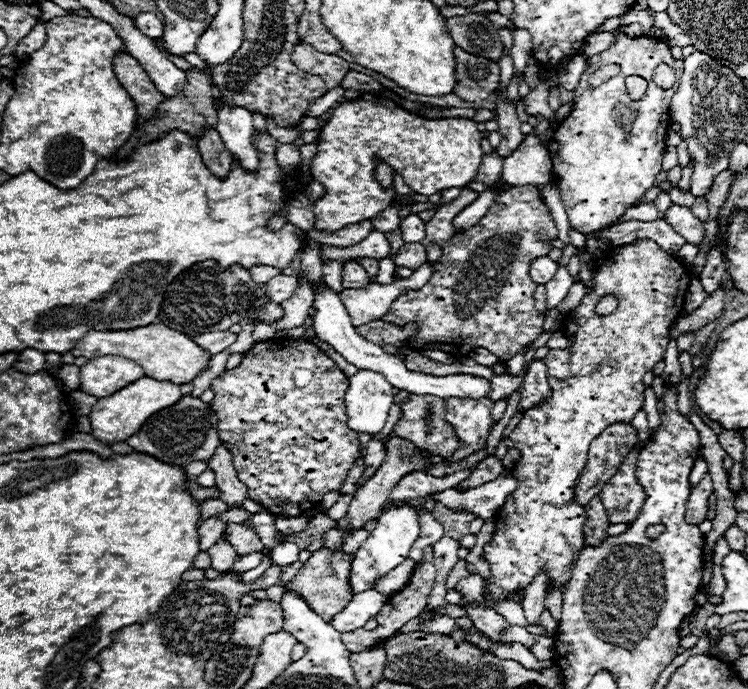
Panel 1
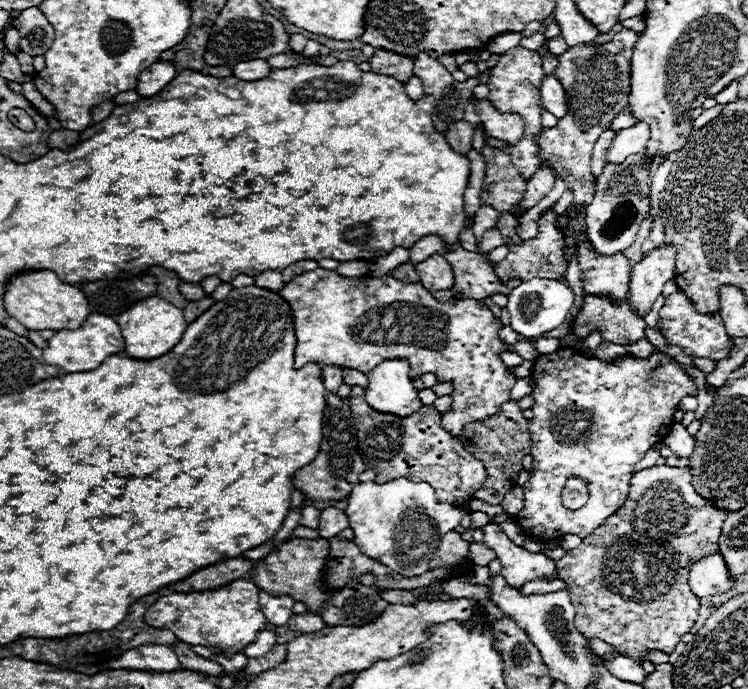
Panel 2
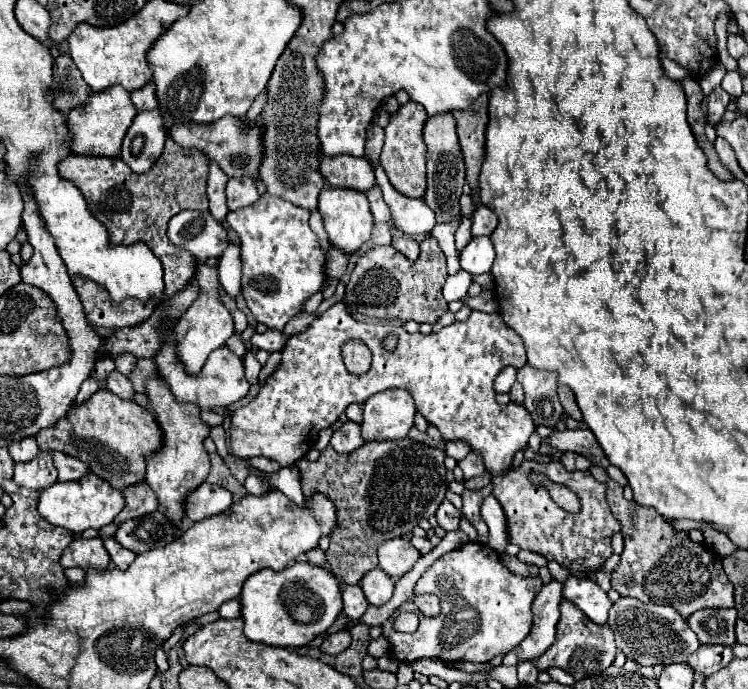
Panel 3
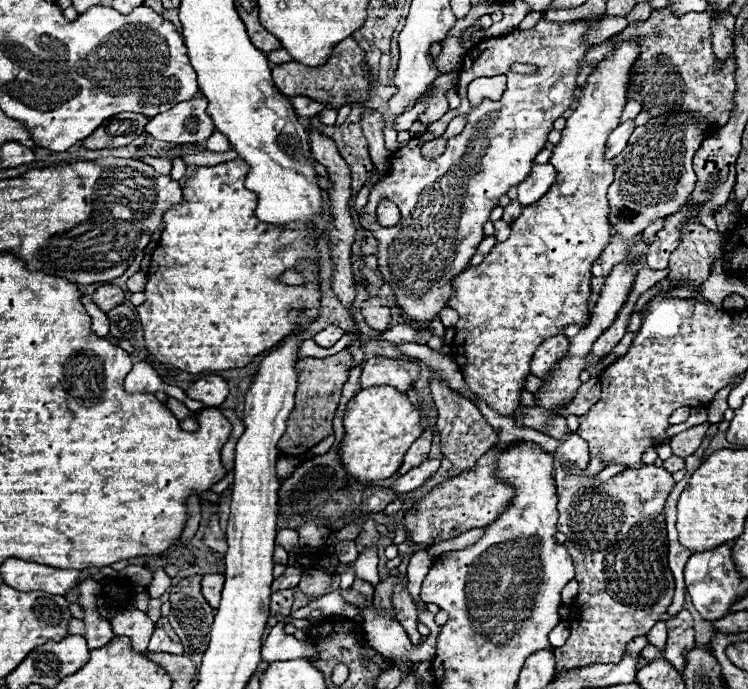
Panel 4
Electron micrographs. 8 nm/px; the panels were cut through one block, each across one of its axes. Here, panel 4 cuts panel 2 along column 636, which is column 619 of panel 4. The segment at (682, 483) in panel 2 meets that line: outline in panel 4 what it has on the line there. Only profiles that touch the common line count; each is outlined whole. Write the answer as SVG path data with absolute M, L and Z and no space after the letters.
M644 464L642 468L626 468L624 472L618 472L616 476L612 476L606 482L594 482L596 476L590 476L590 490L558 490L558 524L556 530L566 534L566 542L564 546L568 548L574 566L576 566L576 580L580 584L580 592L572 604L572 620L570 620L570 638L566 640L564 646L554 648L554 656L556 656L556 670L562 672L566 668L572 668L574 664L618 664L618 660L622 658L626 644L630 640L634 640L636 636L644 636L660 618L660 614L664 614L672 602L672 594L674 594L674 576L668 568L668 538L666 538L666 524L664 524L664 504L668 494L674 488L674 478L670 472L666 472L660 466L652 466L652 464Z

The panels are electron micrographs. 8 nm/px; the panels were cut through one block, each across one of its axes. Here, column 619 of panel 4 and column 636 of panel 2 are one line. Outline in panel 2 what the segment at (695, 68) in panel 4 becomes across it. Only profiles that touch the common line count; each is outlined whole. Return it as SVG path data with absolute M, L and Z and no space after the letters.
M622 30L618 32L608 44L602 46L588 46L580 44L576 48L570 48L562 56L558 56L558 68L572 68L572 76L566 80L560 80L566 84L566 96L568 96L568 114L559 119L554 128L542 128L536 135L536 143L540 150L540 168L554 166L558 174L562 174L568 182L568 188L574 190L574 204L568 208L572 212L580 202L590 204L596 184L590 172L590 160L592 160L592 148L598 140L598 136L608 130L610 122L616 118L618 112L622 112L628 106L628 94L630 94L630 50L634 50L634 44L638 40L638 34L634 30Z

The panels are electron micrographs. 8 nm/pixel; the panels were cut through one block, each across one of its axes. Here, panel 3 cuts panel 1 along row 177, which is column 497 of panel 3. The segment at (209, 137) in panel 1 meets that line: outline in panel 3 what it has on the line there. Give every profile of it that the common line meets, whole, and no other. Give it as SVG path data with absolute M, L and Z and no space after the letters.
M480 204L474 212L474 224L472 224L472 236L490 236L494 228L498 226L498 218L490 208Z

